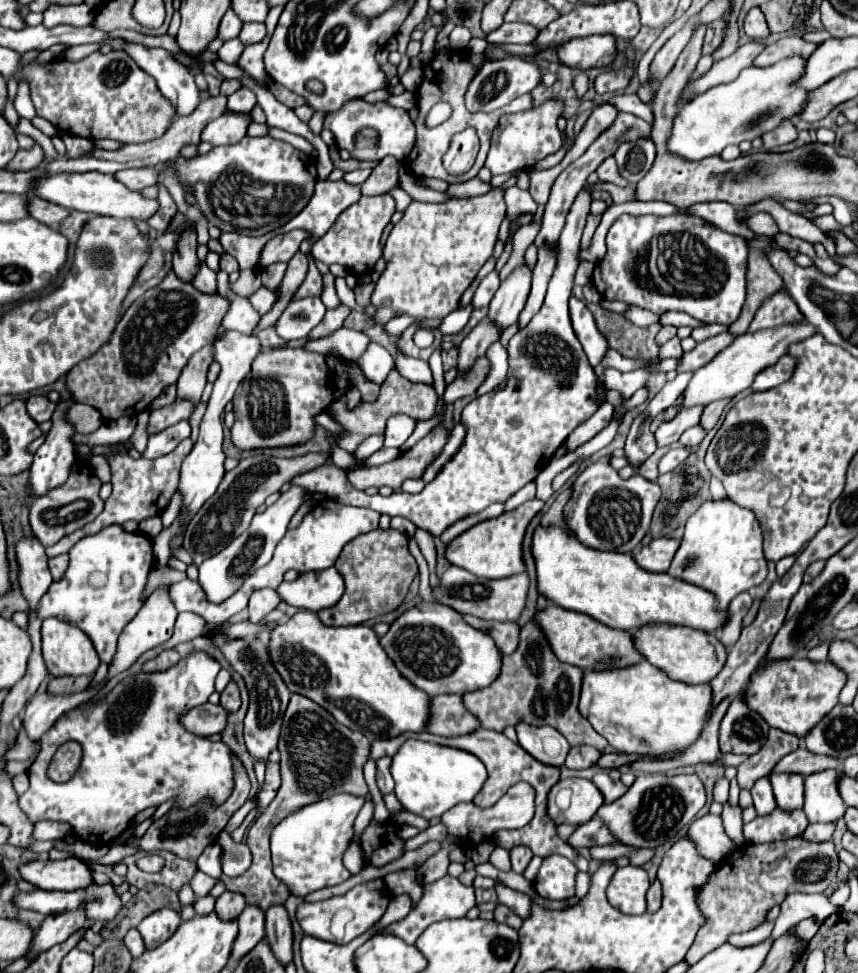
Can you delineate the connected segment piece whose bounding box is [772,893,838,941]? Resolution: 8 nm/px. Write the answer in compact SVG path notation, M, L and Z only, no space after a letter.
M792 893L788 895L780 905L780 915L774 921L772 941L782 937L790 927L800 923L802 919L816 917L820 921L828 919L832 913L836 913L838 907L828 903L824 895L806 895L806 893Z

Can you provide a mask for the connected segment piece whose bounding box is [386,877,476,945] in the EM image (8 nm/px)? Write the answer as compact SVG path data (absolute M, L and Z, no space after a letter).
M444 877L432 885L424 885L424 895L420 899L420 903L400 921L392 923L386 931L392 931L394 935L402 937L402 941L406 941L408 945L414 945L416 939L420 937L420 933L436 923L436 921L442 921L442 919L458 919L458 917L466 917L466 913L474 907L474 887L466 887L462 885L458 879L454 877Z

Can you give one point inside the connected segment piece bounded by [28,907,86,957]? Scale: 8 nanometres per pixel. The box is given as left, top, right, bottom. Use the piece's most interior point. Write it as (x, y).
(56, 928)

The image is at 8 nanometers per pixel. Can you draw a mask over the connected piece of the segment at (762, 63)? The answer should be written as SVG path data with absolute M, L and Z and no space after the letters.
M782 37L778 39L776 43L768 45L756 59L754 59L754 65L758 67L768 67L768 65L774 65L776 61L788 57L788 55L806 55L810 57L812 53L816 51L816 45L814 43L808 43L804 41L802 37Z

